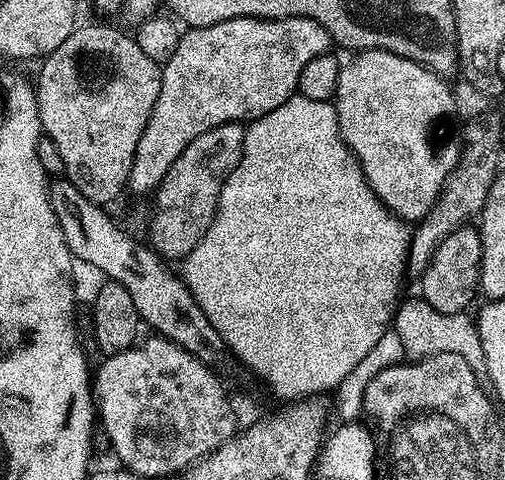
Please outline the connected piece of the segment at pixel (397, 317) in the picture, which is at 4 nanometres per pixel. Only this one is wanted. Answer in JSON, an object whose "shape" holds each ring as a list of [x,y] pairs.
{"shape":[[[414,295],[408,300],[405,298],[395,308],[392,318],[392,333],[398,337],[407,358],[419,360],[433,354],[450,353],[460,355],[476,371],[485,366],[483,344],[480,342],[477,322],[469,312],[445,315],[428,304],[421,296]]]}

